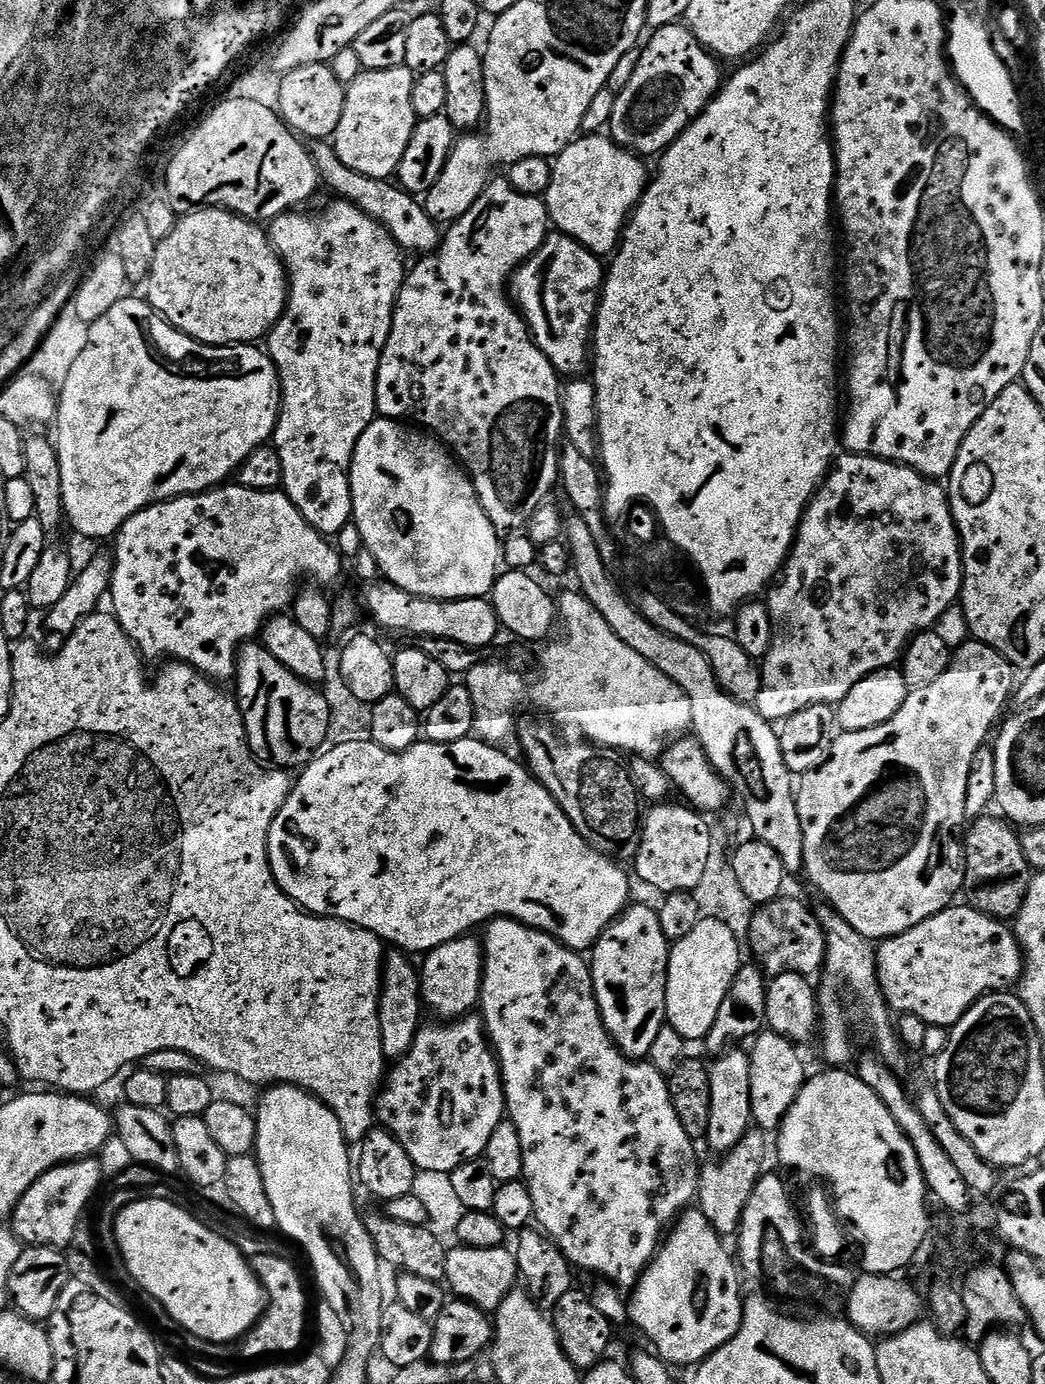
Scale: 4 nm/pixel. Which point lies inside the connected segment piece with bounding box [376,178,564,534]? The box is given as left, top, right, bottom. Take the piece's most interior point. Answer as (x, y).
(460, 359)

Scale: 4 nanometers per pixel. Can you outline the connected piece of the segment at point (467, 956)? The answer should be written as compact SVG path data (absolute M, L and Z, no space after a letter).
M465 934L436 947L424 957L420 966L421 999L439 1019L460 1019L469 1015L478 1005L481 992L481 978L484 975L483 943L472 934Z

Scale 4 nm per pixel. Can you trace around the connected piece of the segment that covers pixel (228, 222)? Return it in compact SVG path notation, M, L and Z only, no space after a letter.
M197 208L181 215L174 230L157 243L147 288L146 299L163 320L169 320L178 331L198 342L227 348L234 344L256 344L267 337L288 304L290 281L267 231L259 223L237 216L227 208Z

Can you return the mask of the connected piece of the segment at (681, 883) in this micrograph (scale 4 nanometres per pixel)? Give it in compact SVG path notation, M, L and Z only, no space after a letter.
M656 802L652 808L643 813L640 825L640 845L636 851L634 867L644 884L657 888L660 894L670 892L692 892L702 882L702 873L706 870L706 862L710 859L710 842L714 831L713 825L707 824L705 817L697 809L683 803Z

